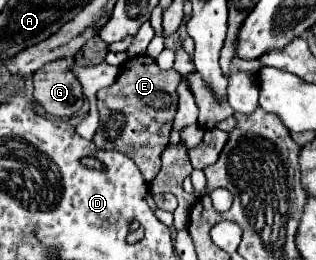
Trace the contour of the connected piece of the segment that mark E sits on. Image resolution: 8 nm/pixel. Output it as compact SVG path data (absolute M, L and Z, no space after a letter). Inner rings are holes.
M140 55L128 59L120 67L120 75L116 77L114 85L96 93L100 127L94 133L92 143L96 145L96 149L120 151L128 155L136 163L136 167L140 167L140 173L144 175L144 181L148 185L160 171L160 155L170 139L172 121L178 107L176 87L180 79L180 73L176 73L174 69L162 71L152 57Z

